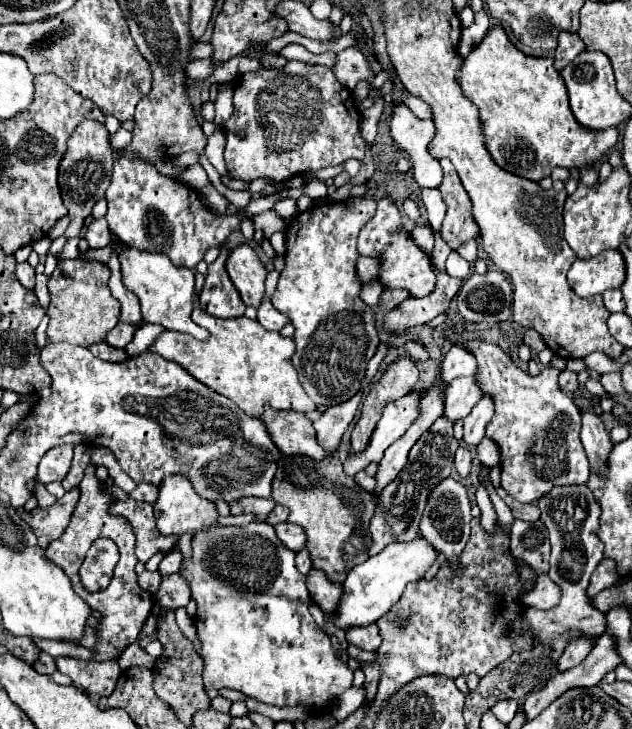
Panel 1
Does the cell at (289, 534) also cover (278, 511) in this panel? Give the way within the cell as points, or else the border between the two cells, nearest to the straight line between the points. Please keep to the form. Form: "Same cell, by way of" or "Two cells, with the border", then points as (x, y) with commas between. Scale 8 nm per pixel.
Two cells, with the border (274, 526), (280, 523), (284, 523), (284, 521), (288, 520)

